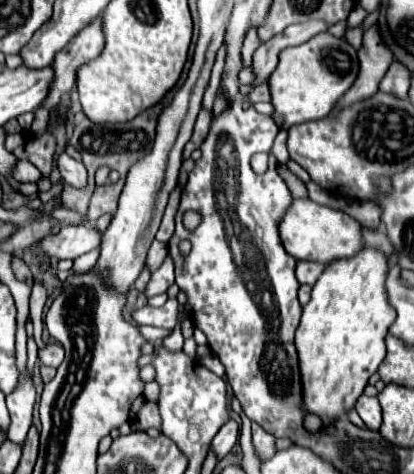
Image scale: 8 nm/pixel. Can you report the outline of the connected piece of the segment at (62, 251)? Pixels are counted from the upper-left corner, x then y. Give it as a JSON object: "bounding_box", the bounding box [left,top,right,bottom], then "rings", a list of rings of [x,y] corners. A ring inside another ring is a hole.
{"bounding_box":[36,226,100,262],"rings":[[[64,226],[58,234],[46,236],[36,248],[36,260],[50,262],[52,258],[76,260],[100,244],[100,232],[86,226]]]}

